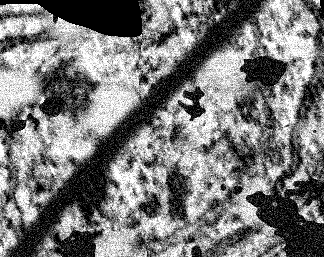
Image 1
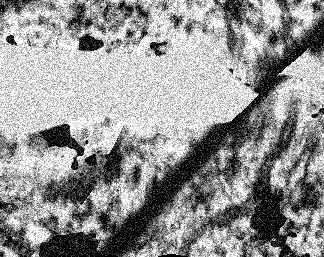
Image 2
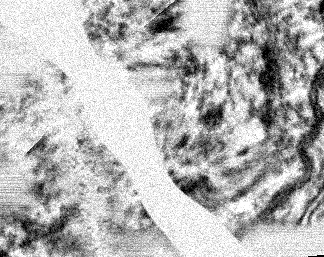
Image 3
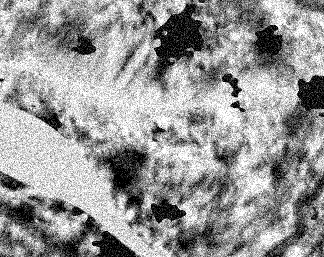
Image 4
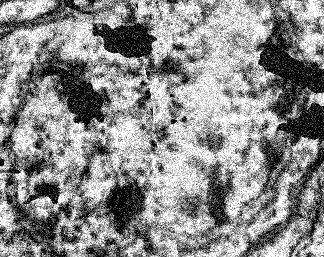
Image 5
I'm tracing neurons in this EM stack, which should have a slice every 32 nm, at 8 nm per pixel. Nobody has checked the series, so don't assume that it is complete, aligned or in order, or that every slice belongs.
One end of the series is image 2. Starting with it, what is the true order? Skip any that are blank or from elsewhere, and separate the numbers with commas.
2, 1, 5, 4, 3

